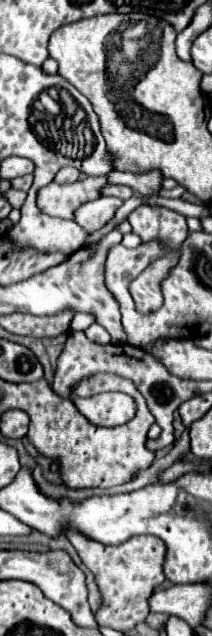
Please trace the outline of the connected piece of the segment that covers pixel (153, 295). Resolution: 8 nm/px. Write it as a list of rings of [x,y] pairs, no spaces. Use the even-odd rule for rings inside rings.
[[[171,251],[165,257],[161,257],[159,261],[155,261],[151,267],[147,267],[131,283],[131,295],[139,312],[150,313],[161,307],[163,295],[159,285],[175,263],[177,263],[177,255],[175,255],[175,251]]]

